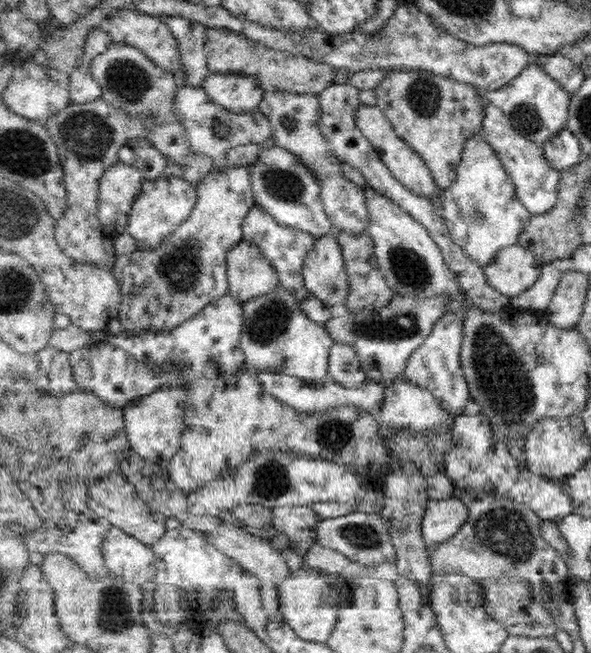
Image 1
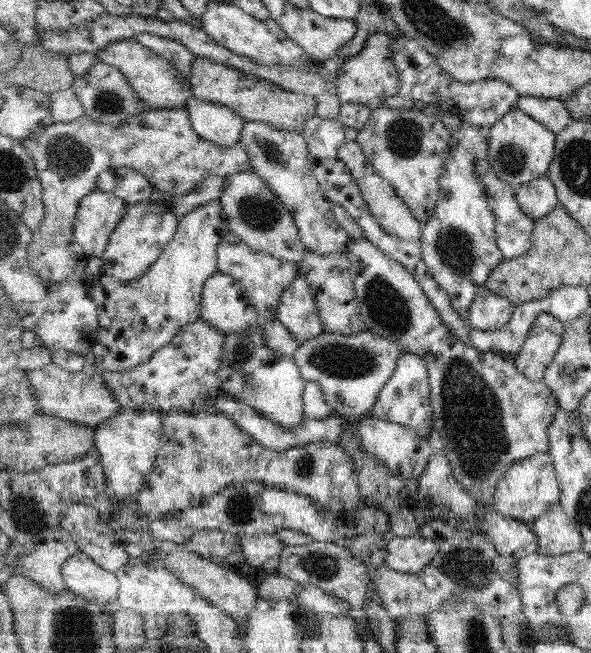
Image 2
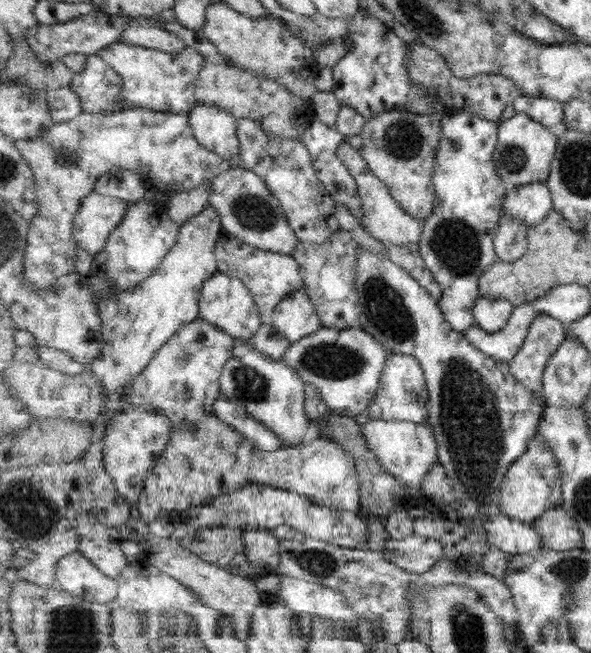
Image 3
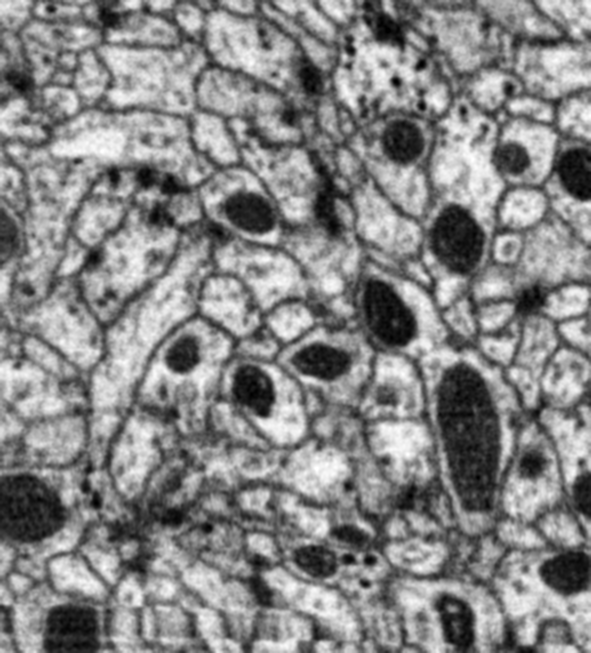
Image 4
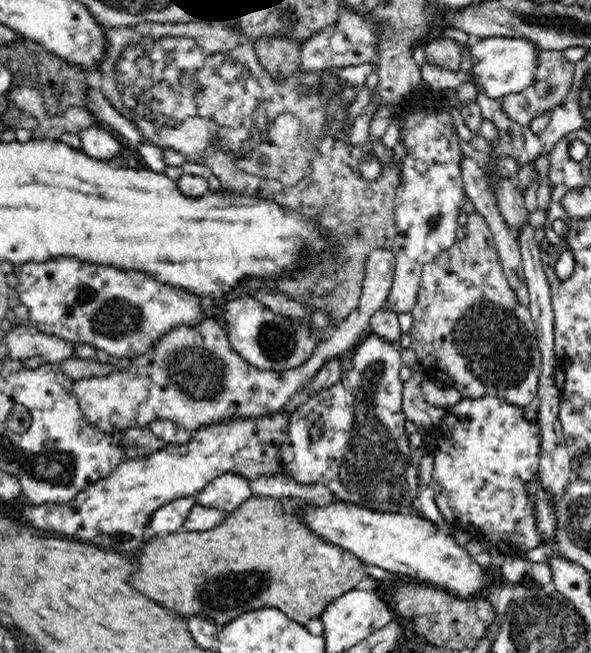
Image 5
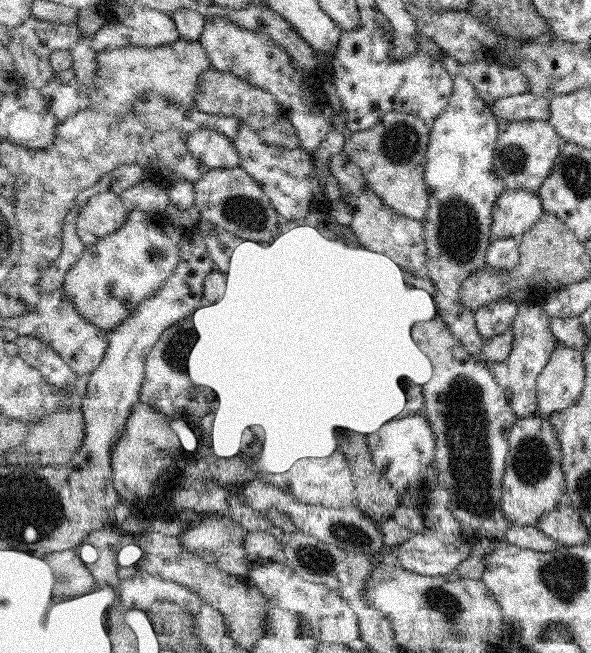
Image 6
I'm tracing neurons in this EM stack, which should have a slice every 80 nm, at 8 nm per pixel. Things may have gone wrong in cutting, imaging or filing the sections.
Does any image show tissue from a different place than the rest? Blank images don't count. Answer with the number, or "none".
5

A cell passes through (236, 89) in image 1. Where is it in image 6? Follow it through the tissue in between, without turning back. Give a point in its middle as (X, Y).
(217, 151)

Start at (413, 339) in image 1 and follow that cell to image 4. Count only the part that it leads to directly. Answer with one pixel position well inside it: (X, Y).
(338, 363)

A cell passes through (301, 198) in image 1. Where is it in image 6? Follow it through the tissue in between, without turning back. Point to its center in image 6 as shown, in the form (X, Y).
(227, 197)

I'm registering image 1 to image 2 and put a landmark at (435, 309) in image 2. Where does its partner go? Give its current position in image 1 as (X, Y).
(459, 271)

